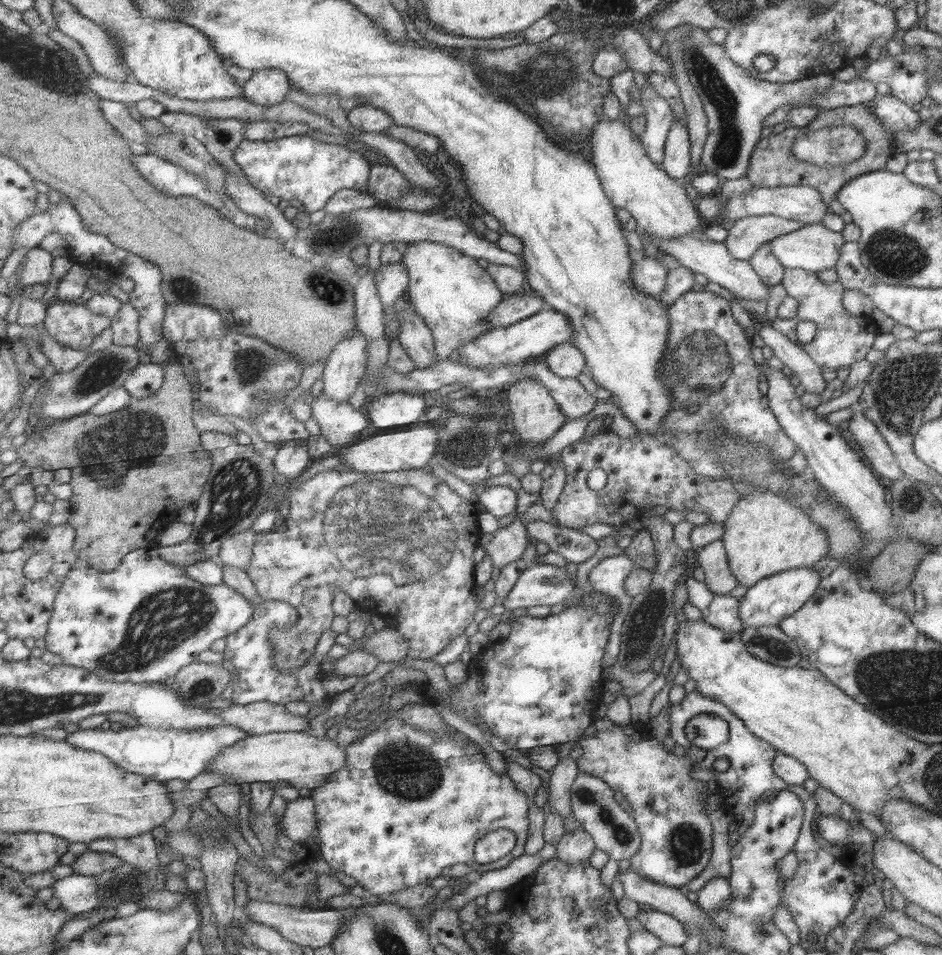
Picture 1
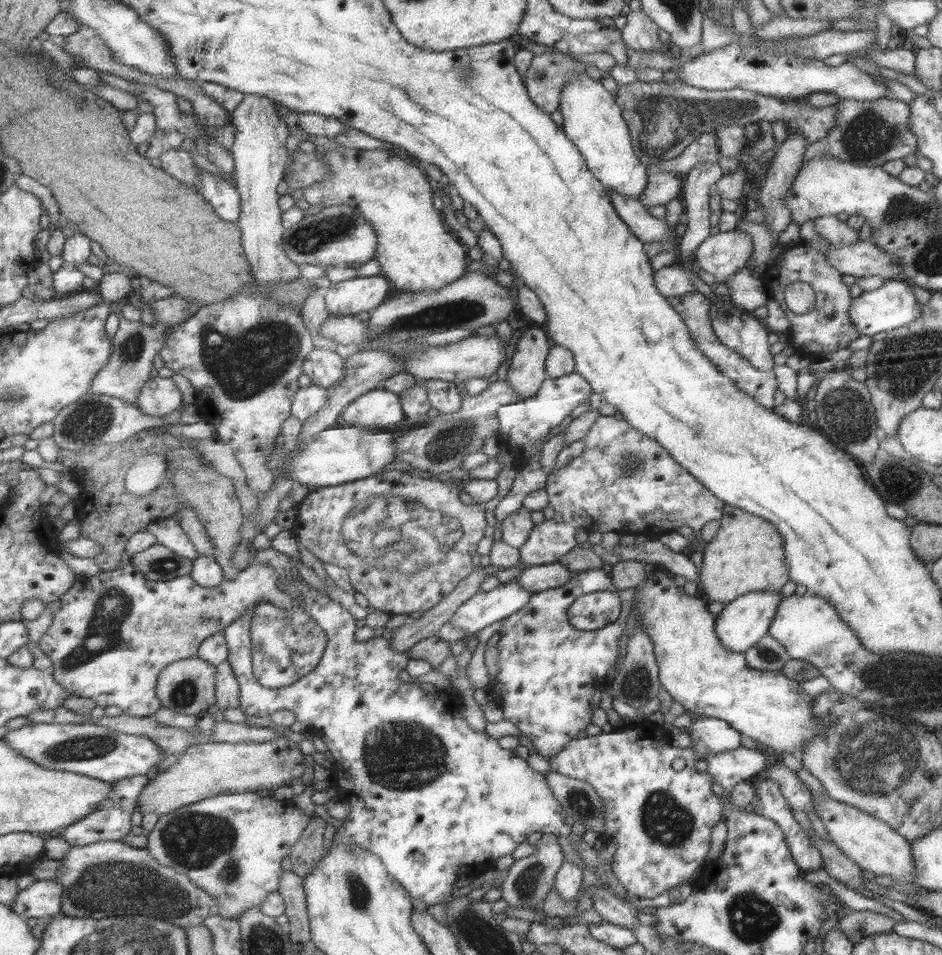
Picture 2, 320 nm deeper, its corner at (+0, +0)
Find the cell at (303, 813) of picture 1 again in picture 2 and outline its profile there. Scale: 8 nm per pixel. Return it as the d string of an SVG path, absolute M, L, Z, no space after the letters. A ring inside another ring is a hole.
M257 792L220 794L162 815L149 836L147 847L151 856L163 866L186 874L199 888L216 898L218 906L221 906L219 915L239 919L250 908L263 906L269 894L280 890L285 873L283 860L290 856L315 817L313 813L305 815L299 810L290 802L259 796Z

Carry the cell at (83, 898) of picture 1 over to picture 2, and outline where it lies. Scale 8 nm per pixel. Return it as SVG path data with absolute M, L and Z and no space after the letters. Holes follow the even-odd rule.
M56 879L36 880L32 885L17 892L12 909L24 918L54 918L62 911L63 891L63 886Z

